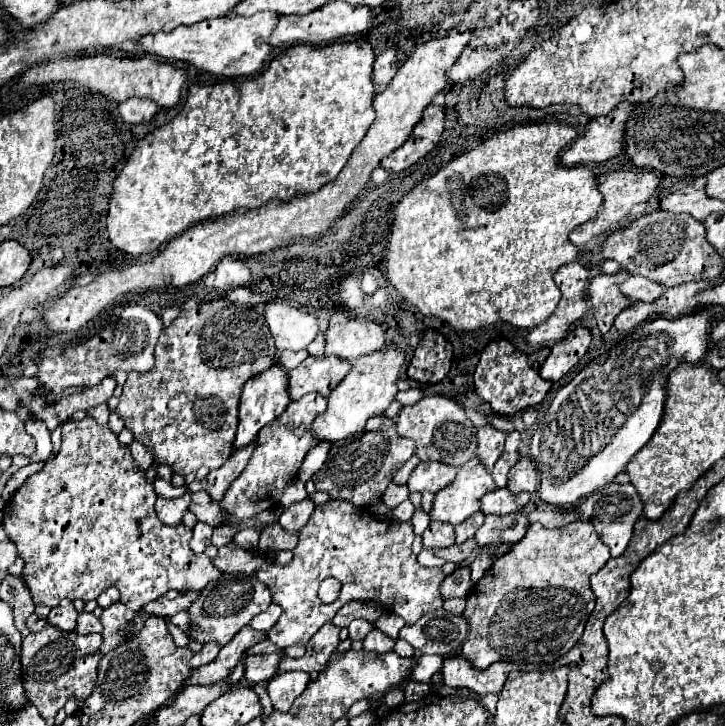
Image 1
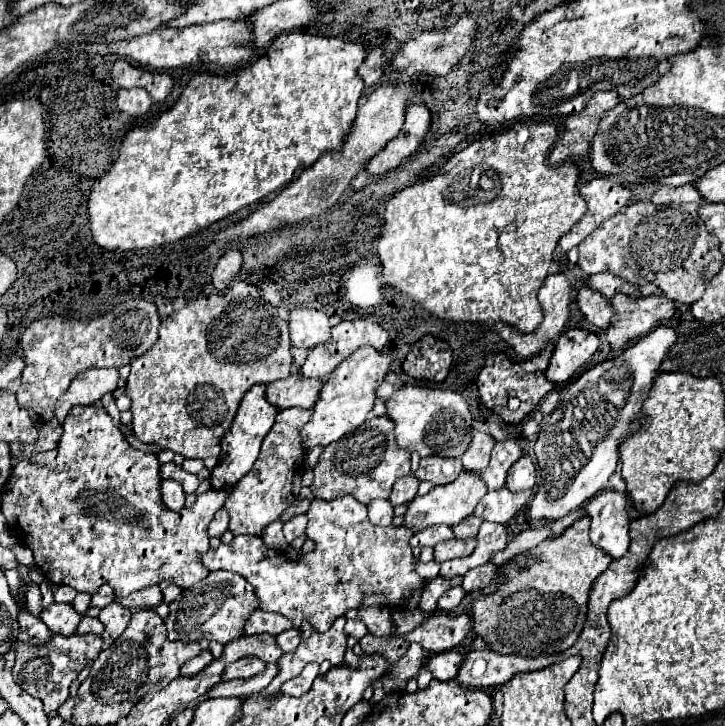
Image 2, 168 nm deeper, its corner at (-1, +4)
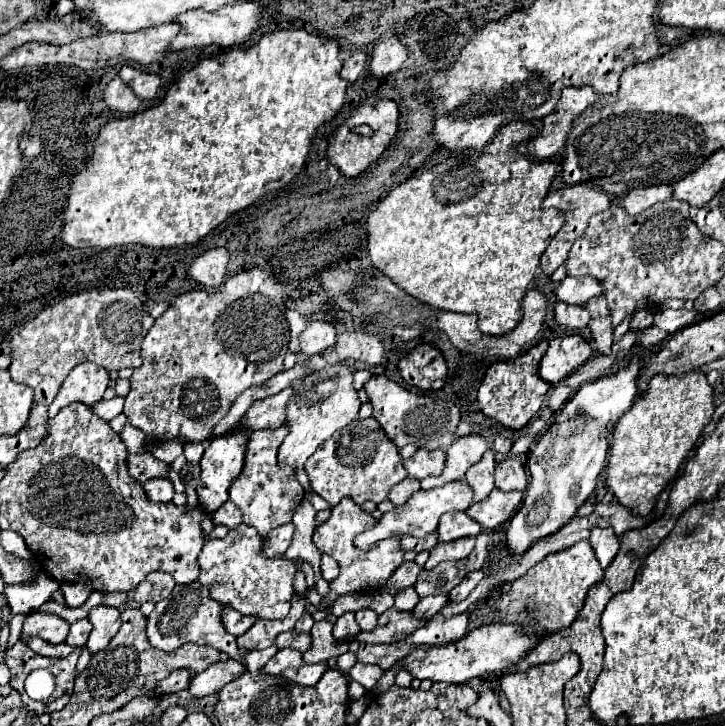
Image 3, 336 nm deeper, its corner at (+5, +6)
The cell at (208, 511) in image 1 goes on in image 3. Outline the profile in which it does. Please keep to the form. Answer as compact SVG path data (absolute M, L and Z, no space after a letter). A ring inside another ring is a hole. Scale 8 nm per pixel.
M148 452L142 454L128 454L126 458L126 468L130 472L130 478L136 480L138 484L150 480L150 478L160 478L160 476L168 476L170 466L160 462L158 458L154 458Z

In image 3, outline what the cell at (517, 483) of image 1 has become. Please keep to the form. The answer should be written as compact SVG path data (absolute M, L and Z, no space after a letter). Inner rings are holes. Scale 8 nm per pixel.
M506 458L506 460L502 460L502 462L496 466L494 478L496 478L496 488L498 488L498 490L518 490L518 492L524 492L526 486L528 486L524 466L522 466L522 462L516 460L516 458Z

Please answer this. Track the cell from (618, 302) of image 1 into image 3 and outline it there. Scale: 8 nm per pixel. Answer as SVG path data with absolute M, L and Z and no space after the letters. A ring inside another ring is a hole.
M556 304L554 306L554 322L564 328L586 328L588 316L584 306L570 306L570 304Z

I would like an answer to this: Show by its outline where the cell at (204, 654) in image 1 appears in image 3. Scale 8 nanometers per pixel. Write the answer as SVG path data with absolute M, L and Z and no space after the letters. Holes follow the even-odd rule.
M186 670L172 672L168 678L158 682L158 686L154 688L154 696L162 698L162 696L168 696L168 694L180 692L180 690L188 688L188 684L190 684L190 672L186 672Z

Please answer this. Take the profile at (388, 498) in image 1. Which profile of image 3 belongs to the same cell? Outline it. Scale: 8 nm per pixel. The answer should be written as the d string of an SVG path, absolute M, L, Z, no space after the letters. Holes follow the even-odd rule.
M406 478L406 480L402 480L400 484L396 484L392 490L390 490L390 502L394 504L394 506L402 506L402 504L406 504L406 500L414 494L414 492L418 492L420 490L420 482L418 480L414 480L414 478Z

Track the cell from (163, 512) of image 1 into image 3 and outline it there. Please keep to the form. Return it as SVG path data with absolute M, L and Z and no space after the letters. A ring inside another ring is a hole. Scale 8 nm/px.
M152 478L142 484L142 488L152 502L170 502L174 496L174 486L168 478Z

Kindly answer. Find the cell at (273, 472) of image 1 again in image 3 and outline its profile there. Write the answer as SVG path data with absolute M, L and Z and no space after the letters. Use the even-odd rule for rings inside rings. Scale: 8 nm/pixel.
M280 426L274 432L252 432L246 444L246 458L240 476L230 486L230 500L242 510L244 524L250 524L264 538L270 530L292 522L294 508L304 498L304 488L296 480L292 468L278 468L278 448L286 436L288 428Z

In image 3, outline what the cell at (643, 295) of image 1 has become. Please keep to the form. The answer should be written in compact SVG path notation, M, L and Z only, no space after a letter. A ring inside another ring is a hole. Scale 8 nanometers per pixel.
M580 276L580 278L564 278L560 282L560 286L556 288L554 296L558 302L564 304L586 304L590 298L602 294L602 284L598 284L598 280L590 280L588 276Z

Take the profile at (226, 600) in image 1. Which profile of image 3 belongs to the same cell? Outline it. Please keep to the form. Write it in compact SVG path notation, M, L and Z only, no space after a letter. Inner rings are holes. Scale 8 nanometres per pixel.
M192 582L186 586L174 586L172 594L168 598L164 598L162 602L156 604L156 608L152 610L152 614L146 618L146 636L148 642L164 652L174 652L176 648L180 648L186 642L194 642L194 644L204 644L204 646L212 646L220 652L226 652L232 660L236 660L238 656L238 648L236 648L236 638L230 636L224 628L222 628L222 620L220 620L220 610L224 606L218 604L216 600L210 600L210 592L206 592L206 588L202 588L202 584Z

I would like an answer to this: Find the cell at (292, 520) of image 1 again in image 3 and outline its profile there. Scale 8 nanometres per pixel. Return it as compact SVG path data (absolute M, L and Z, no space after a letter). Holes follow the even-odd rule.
M284 524L280 528L274 528L274 532L270 532L262 540L262 554L266 558L282 556L292 542L292 532L294 532L294 524Z

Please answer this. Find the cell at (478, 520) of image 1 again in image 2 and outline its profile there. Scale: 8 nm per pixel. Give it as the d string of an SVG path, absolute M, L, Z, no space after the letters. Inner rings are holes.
M472 514L472 516L464 518L462 522L458 522L452 530L454 530L454 536L456 536L456 538L472 538L472 536L478 534L480 524L482 524L482 518Z

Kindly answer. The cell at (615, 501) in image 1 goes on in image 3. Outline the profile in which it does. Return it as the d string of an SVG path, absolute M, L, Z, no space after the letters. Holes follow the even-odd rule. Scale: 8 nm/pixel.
M594 528L590 532L588 542L592 544L596 558L600 560L600 566L606 570L610 566L610 562L614 560L618 548L620 548L616 534L610 532L610 528Z

